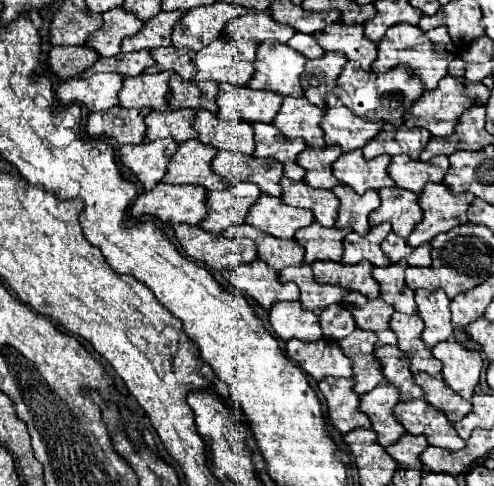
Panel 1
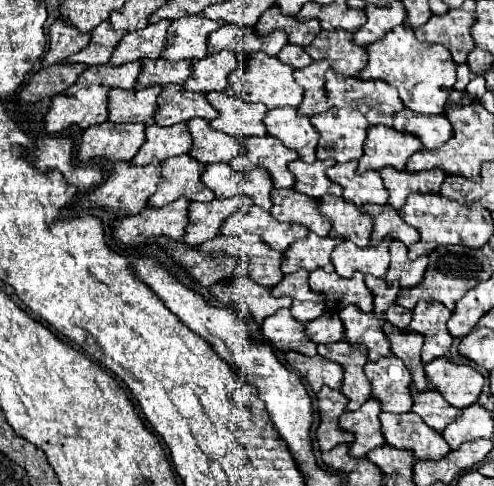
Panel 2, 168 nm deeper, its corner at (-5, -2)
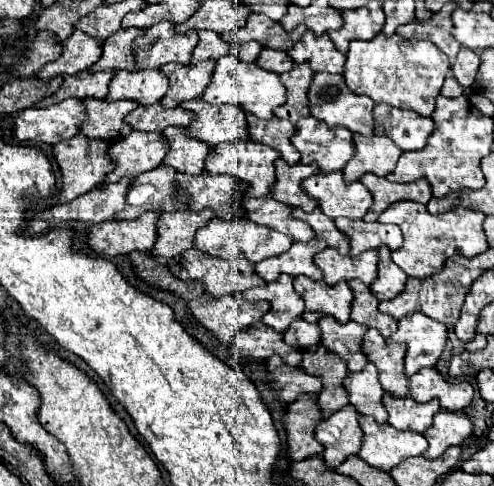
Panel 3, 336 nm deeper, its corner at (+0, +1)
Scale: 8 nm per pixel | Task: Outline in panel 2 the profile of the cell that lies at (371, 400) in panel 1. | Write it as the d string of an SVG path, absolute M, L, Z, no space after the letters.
M368 398L358 410L342 414L342 428L356 434L356 440L352 442L352 448L350 448L350 456L354 458L362 458L370 450L386 444L382 434L382 424L378 418L378 414L382 412L382 406L378 402L380 400Z

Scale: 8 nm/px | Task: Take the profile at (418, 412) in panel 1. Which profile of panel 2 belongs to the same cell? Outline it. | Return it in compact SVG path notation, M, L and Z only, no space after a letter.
M382 412L380 422L386 442L396 448L414 450L416 458L442 460L450 452L450 446L446 444L444 436L438 430L430 428L414 412L406 412L406 414Z

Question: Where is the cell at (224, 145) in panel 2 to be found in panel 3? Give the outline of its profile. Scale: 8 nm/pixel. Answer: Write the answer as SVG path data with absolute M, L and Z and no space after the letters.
M165 127L161 131L163 141L169 145L169 151L163 159L163 165L173 167L179 173L185 175L199 175L205 167L205 153L209 153L207 145L201 145L201 141L193 141L191 137L185 137L185 129Z

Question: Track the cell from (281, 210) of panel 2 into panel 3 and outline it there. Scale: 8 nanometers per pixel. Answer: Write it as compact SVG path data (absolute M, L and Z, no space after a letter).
M273 197L241 199L239 205L247 213L245 217L249 221L289 235L293 243L305 243L313 239L313 231L309 229L309 225L289 217L291 209L285 209L285 205L281 205L279 201L273 201Z

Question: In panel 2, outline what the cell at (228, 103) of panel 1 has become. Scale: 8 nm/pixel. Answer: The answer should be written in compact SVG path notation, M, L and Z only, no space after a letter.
M208 92L206 100L218 110L218 118L210 122L214 130L226 132L236 138L244 136L266 136L264 116L268 108L264 104L242 102L226 92Z

